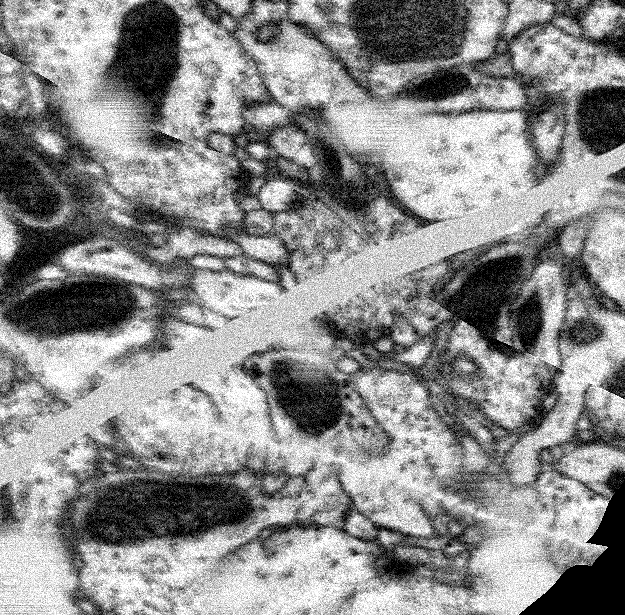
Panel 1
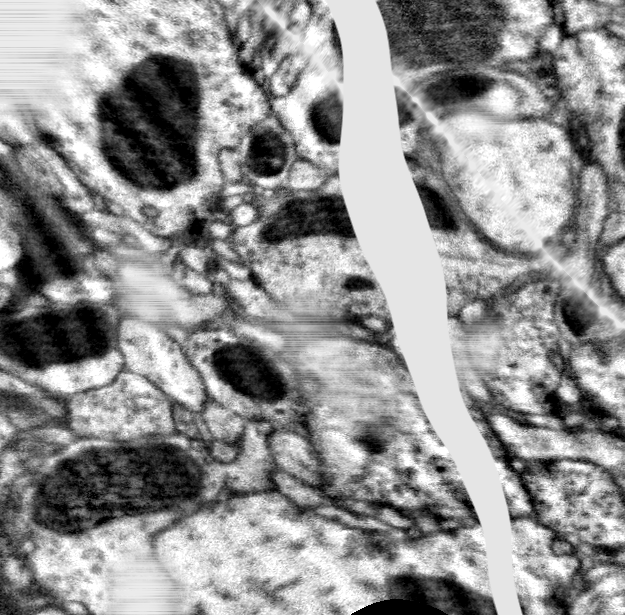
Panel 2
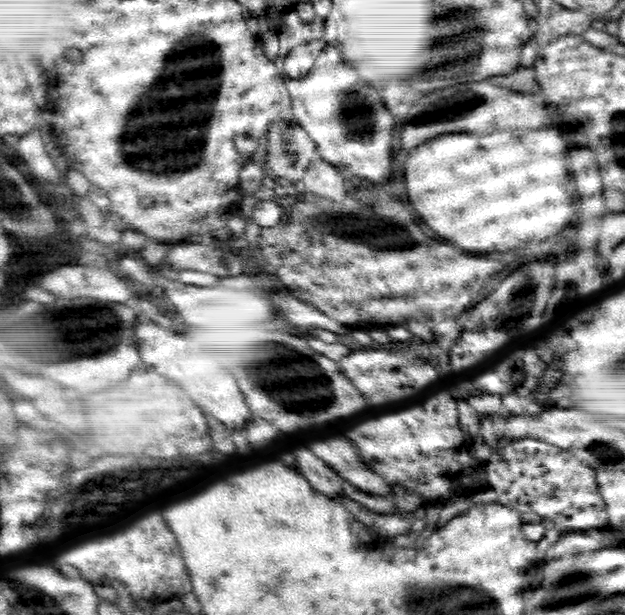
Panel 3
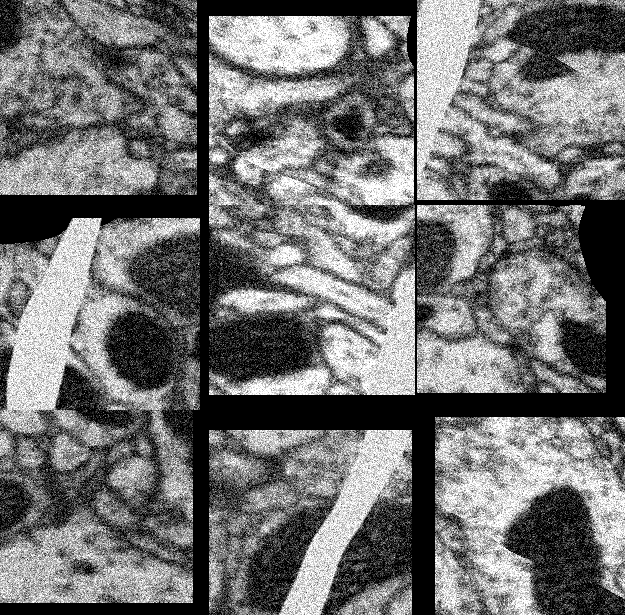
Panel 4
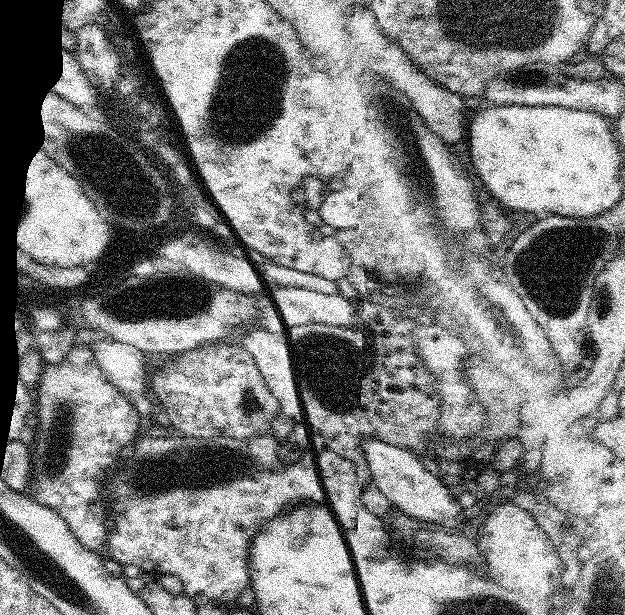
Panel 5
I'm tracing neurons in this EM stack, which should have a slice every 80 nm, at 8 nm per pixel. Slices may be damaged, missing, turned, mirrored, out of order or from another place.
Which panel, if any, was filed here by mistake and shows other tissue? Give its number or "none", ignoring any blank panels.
none

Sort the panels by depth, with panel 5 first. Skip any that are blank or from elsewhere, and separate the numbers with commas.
5, 1, 3, 2, 4

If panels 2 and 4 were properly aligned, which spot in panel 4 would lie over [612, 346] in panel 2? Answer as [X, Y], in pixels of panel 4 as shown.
[392, 167]

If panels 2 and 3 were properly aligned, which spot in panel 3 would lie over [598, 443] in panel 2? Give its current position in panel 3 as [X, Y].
[562, 421]

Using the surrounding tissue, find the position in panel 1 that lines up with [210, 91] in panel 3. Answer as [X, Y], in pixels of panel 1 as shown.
[165, 55]

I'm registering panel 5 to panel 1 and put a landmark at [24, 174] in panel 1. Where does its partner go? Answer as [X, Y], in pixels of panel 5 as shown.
[117, 164]

